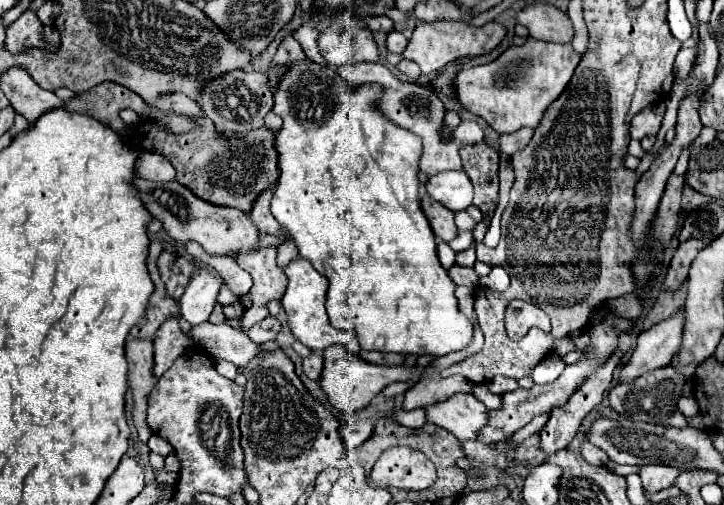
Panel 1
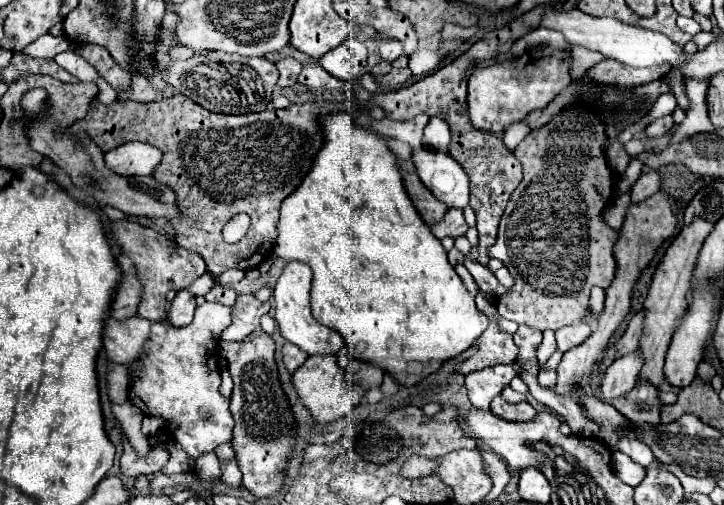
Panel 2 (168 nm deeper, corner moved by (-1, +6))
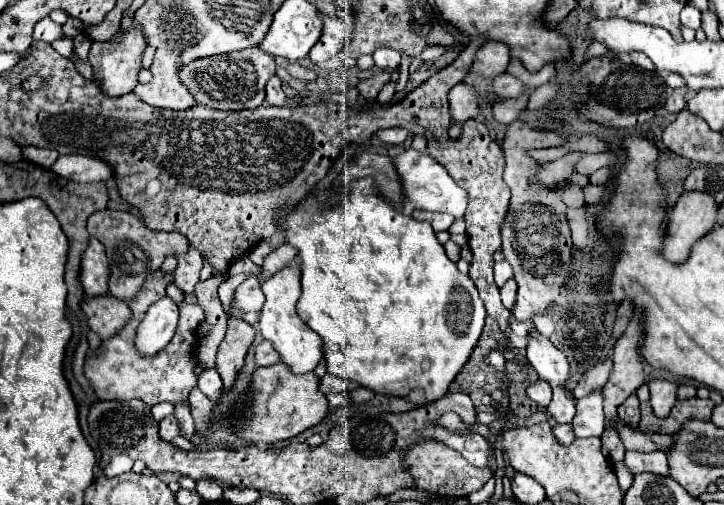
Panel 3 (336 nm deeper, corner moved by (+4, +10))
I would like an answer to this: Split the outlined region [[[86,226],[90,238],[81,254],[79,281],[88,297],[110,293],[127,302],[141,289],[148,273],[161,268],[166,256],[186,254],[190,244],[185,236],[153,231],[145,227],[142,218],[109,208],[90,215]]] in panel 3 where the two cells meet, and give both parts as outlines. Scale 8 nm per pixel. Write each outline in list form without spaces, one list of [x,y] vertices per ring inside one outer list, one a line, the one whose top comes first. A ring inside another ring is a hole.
[[[109,208],[90,215],[86,226],[89,236],[96,237],[100,244],[103,244],[107,254],[110,294],[114,294],[114,297],[123,302],[127,302],[138,293],[148,273],[160,269],[166,256],[186,254],[190,244],[185,236],[179,236],[175,232],[153,231],[145,227],[142,218]]]
[[[90,236],[87,248],[84,248],[80,260],[79,281],[85,296],[96,297],[110,293],[108,288],[108,260],[103,244]]]

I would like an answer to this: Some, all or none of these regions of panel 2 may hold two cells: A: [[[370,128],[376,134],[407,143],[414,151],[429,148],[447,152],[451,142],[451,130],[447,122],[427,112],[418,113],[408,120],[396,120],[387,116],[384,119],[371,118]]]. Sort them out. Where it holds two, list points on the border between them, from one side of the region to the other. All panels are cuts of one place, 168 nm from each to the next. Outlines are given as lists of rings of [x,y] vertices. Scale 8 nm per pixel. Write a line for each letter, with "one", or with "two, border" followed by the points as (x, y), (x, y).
A: two, border (430, 114), (422, 130), (421, 143), (423, 147)

